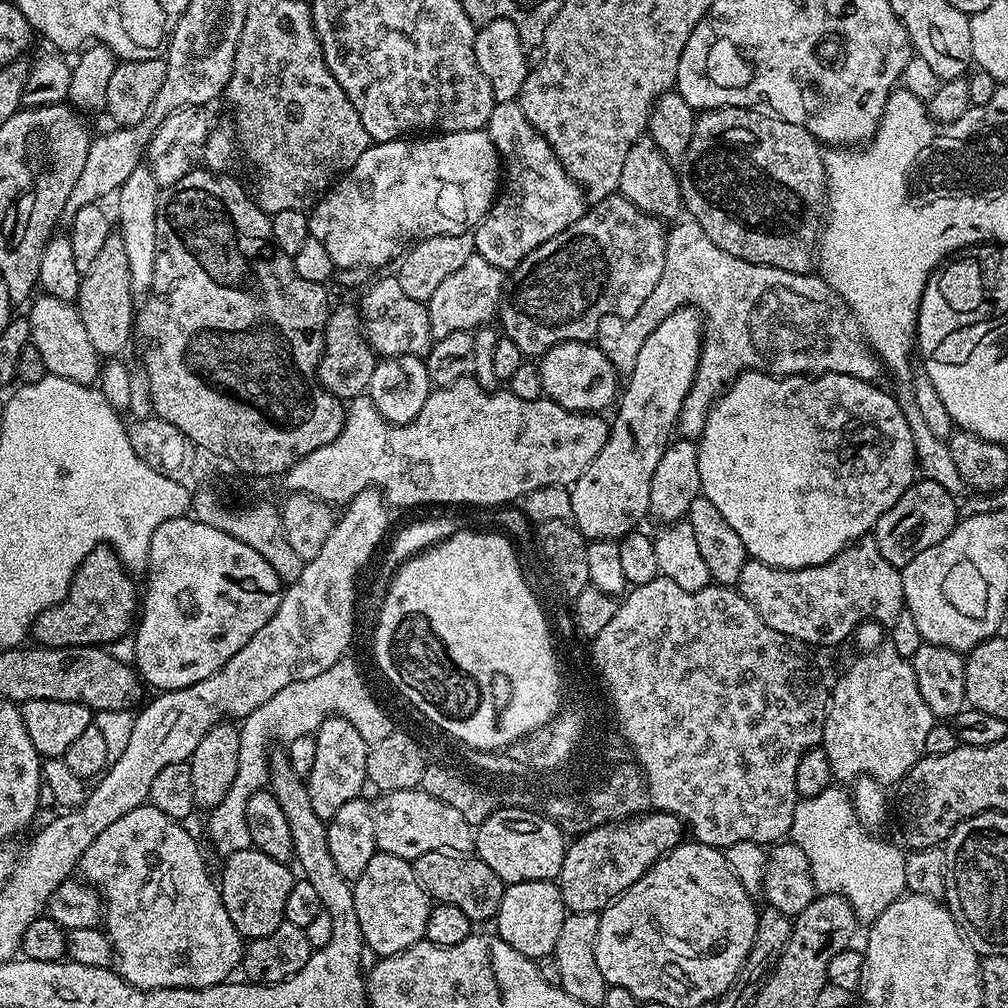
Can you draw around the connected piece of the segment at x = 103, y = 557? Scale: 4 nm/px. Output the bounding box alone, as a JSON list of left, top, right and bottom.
[30,546,138,648]

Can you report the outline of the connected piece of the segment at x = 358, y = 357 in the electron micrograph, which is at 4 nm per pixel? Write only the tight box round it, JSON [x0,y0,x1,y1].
[318,303,378,402]

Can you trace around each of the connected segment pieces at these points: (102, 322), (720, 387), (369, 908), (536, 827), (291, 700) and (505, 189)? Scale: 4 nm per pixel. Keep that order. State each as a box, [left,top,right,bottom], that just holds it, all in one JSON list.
[[74,234,134,358],[594,218,882,441],[352,850,430,957],[475,807,565,885],[208,659,394,857],[474,100,586,270]]

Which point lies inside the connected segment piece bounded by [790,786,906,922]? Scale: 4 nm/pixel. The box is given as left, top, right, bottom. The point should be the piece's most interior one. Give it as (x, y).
(845, 860)

